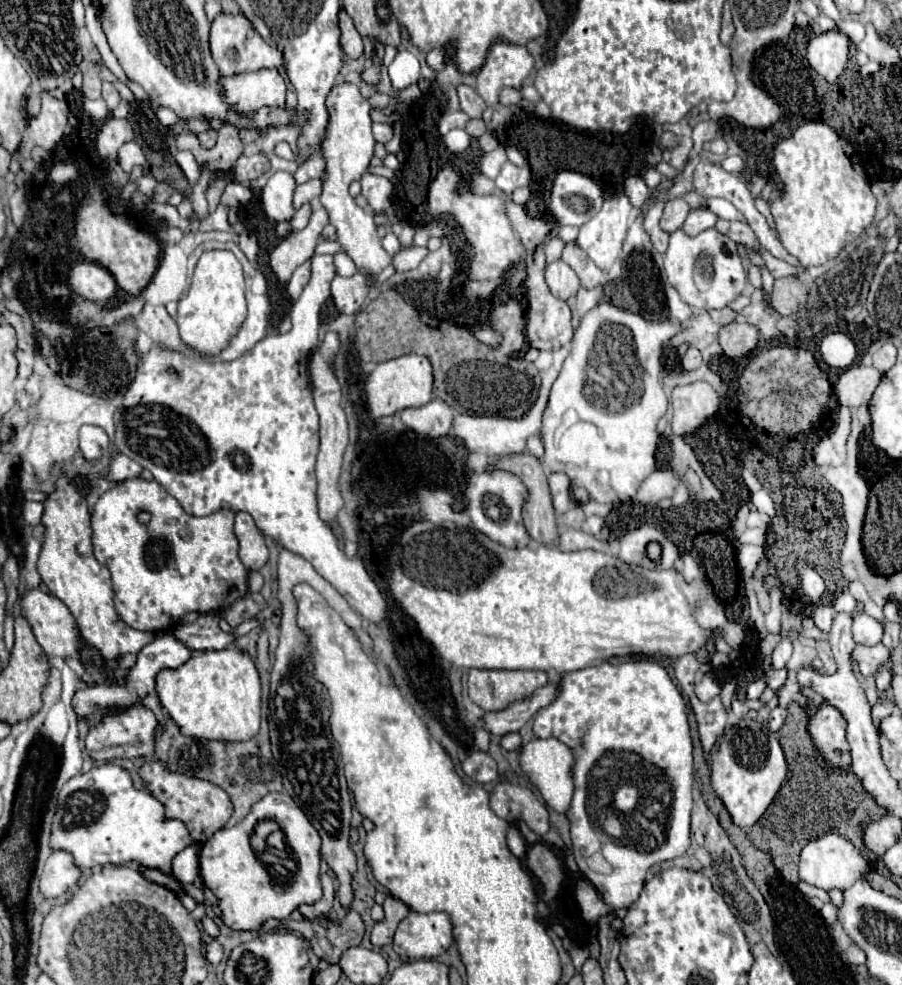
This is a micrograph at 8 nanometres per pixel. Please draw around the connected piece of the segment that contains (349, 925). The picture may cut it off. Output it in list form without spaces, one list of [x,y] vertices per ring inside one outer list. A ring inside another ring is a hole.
[[[347,911],[341,923],[337,923],[335,919],[319,917],[313,921],[287,921],[287,929],[303,933],[303,937],[311,943],[313,953],[331,965],[339,963],[345,949],[357,947],[365,933],[363,921],[355,911]]]

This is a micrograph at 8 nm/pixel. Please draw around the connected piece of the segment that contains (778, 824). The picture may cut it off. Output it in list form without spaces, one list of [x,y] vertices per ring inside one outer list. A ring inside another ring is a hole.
[[[791,703],[787,711],[789,711],[787,721],[779,729],[779,741],[787,759],[787,767],[793,773],[791,779],[795,787],[789,787],[793,791],[785,791],[781,803],[773,803],[763,813],[759,823],[747,831],[749,839],[753,841],[753,845],[757,845],[757,849],[771,853],[777,871],[791,885],[799,883],[797,865],[799,865],[801,849],[809,841],[823,837],[825,833],[837,833],[847,841],[853,841],[853,845],[861,851],[861,855],[869,863],[873,863],[877,857],[873,857],[873,853],[869,853],[869,849],[863,845],[861,833],[865,825],[881,819],[885,815],[885,809],[881,809],[865,793],[855,773],[833,771],[823,761],[823,757],[815,751],[813,741],[807,733],[807,721],[813,715],[813,709],[803,709],[799,703]]]

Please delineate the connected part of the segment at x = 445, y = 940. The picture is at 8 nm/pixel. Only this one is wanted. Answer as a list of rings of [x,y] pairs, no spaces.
[[[409,911],[395,931],[393,949],[405,959],[433,959],[443,955],[451,943],[453,925],[447,913]]]

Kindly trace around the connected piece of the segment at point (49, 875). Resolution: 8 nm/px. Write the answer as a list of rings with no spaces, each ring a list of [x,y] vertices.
[[[55,851],[45,863],[39,891],[45,899],[55,899],[65,895],[77,885],[81,871],[73,865],[73,857],[65,851]]]

